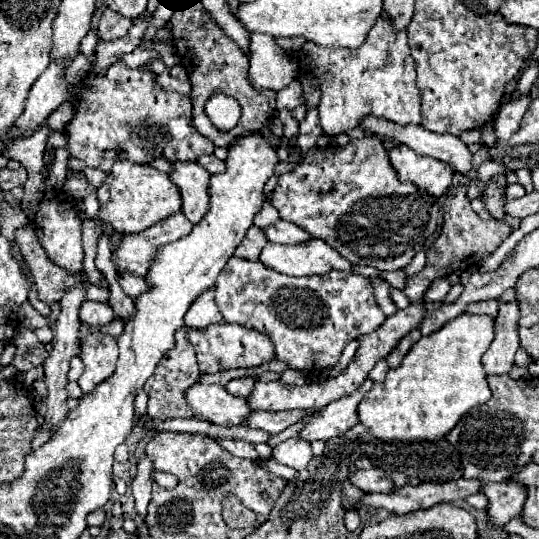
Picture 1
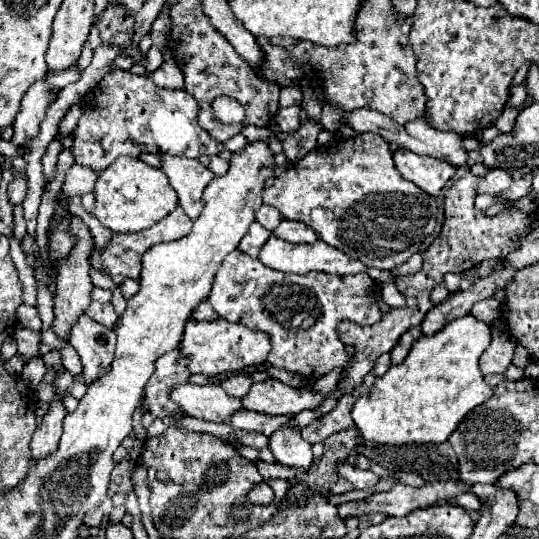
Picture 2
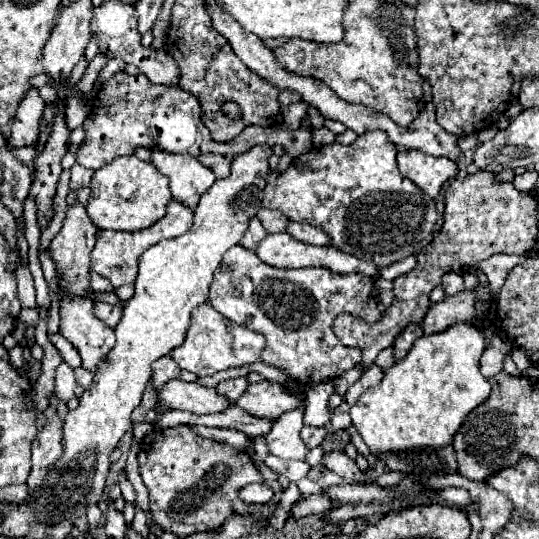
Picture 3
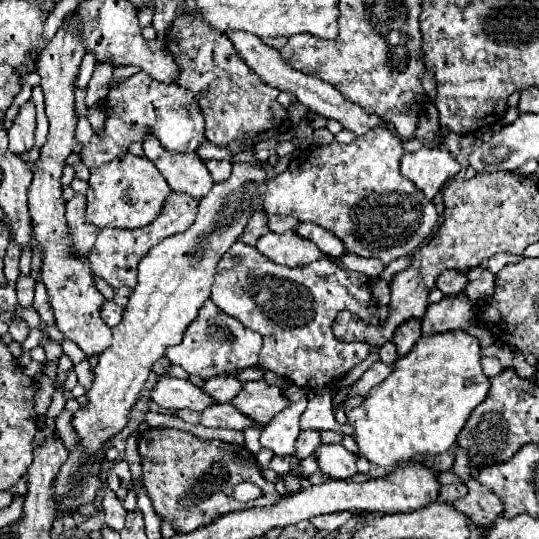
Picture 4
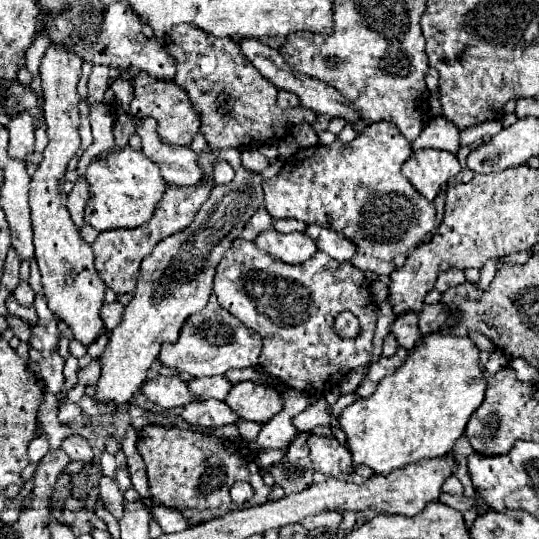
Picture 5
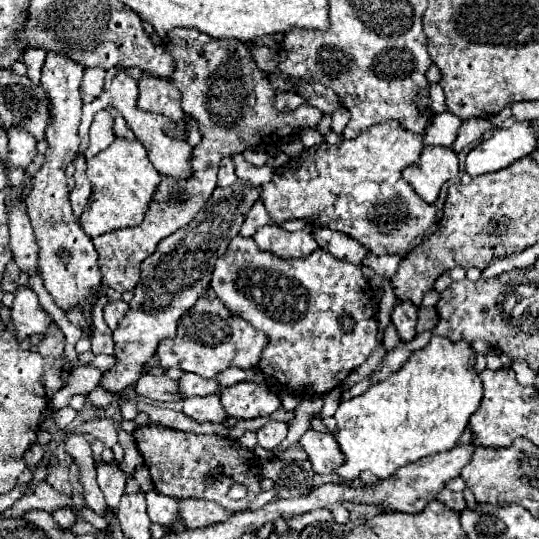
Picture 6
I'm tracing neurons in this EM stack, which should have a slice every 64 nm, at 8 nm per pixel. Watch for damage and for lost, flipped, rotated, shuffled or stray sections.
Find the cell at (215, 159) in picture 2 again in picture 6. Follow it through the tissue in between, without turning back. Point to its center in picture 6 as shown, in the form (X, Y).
(226, 173)

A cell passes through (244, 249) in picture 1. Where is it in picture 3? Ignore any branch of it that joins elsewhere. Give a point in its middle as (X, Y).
(256, 232)

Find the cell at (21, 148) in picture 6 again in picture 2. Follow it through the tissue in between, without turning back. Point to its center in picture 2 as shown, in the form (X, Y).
(35, 104)

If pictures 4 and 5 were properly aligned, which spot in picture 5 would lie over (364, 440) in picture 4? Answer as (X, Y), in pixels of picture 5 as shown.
(364, 440)

